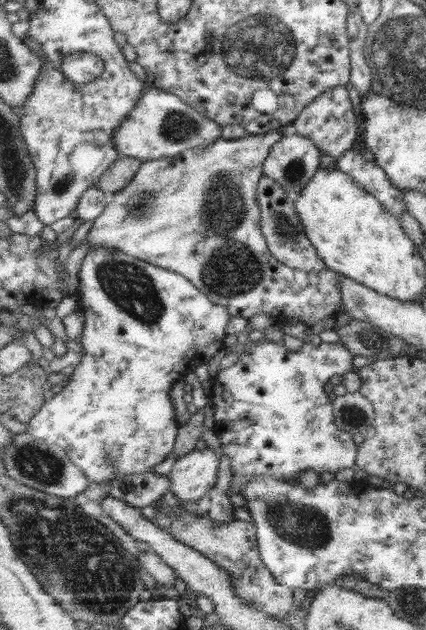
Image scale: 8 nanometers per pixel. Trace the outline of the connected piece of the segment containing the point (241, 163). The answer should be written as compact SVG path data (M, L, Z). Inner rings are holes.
M272 130L260 135L246 134L240 139L226 140L220 138L212 145L200 146L197 148L187 149L180 156L166 157L164 159L148 160L141 164L137 176L134 181L128 185L126 189L112 194L106 209L93 221L93 225L86 235L86 240L90 249L105 248L122 250L124 253L130 254L132 257L150 262L152 265L162 266L164 269L174 270L181 273L186 279L189 279L198 289L202 290L213 302L218 305L226 306L232 317L243 317L244 319L252 319L254 315L266 313L271 316L275 323L288 323L292 319L297 319L306 326L312 326L318 321L324 321L328 317L338 316L343 309L343 297L341 292L341 275L333 269L326 268L319 272L305 272L294 269L284 262L281 262L270 251L267 239L264 237L261 228L261 205L258 203L258 187L262 176L265 175L263 165L270 155L270 150L276 145L288 131L278 132Z

